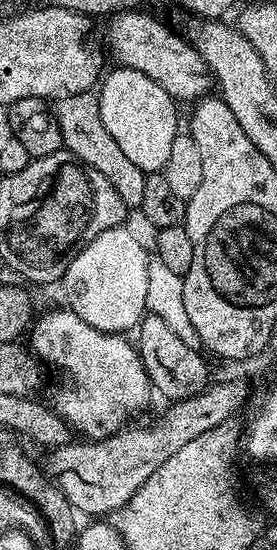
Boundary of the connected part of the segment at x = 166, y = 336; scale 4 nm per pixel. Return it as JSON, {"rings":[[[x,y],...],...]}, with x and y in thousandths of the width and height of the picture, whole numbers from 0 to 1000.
{"rings":[[[527,571],[502,589],[505,602],[509,611],[487,616],[495,640],[509,645],[538,691],[578,716],[585,711],[599,718],[599,727],[682,725],[758,702],[762,687],[755,689],[755,667],[740,662],[744,647],[715,633],[661,627],[661,620],[603,593],[588,576]]]}

